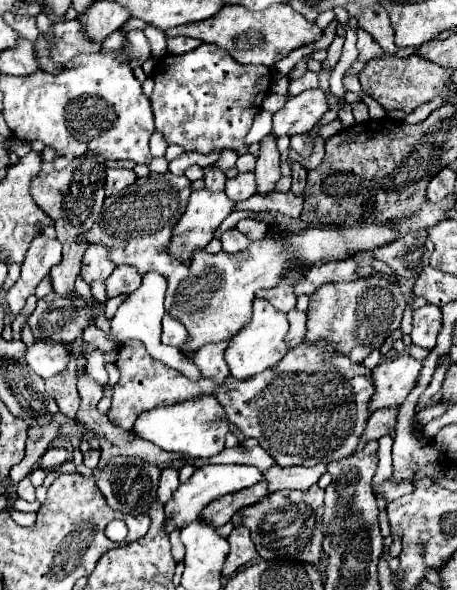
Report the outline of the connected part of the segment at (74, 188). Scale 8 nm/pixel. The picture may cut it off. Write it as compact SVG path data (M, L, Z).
M46 146L42 152L42 170L36 176L36 180L32 182L32 198L54 220L56 234L64 246L64 258L60 264L56 264L52 268L50 276L52 276L52 288L58 294L68 296L74 292L74 280L80 274L80 260L82 260L86 248L90 246L86 240L80 240L80 236L92 228L92 224L96 222L96 218L102 212L106 160L100 154L84 154L76 160L72 160L62 170L54 168L54 160L56 160L56 150Z

